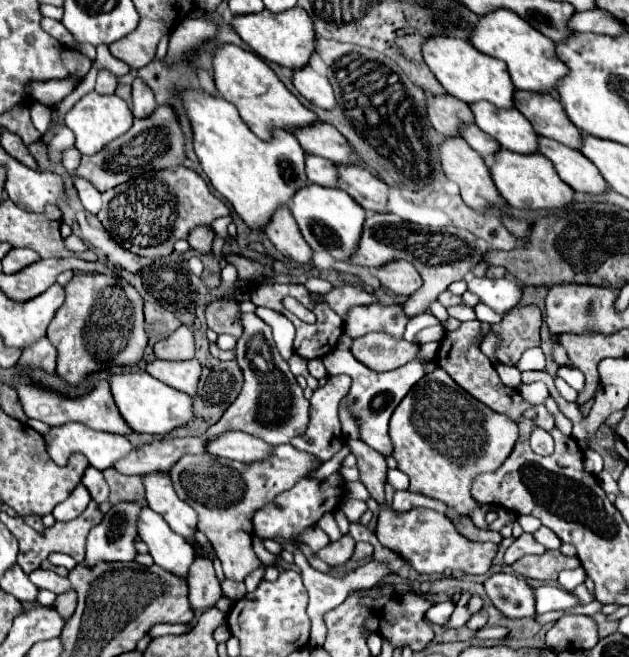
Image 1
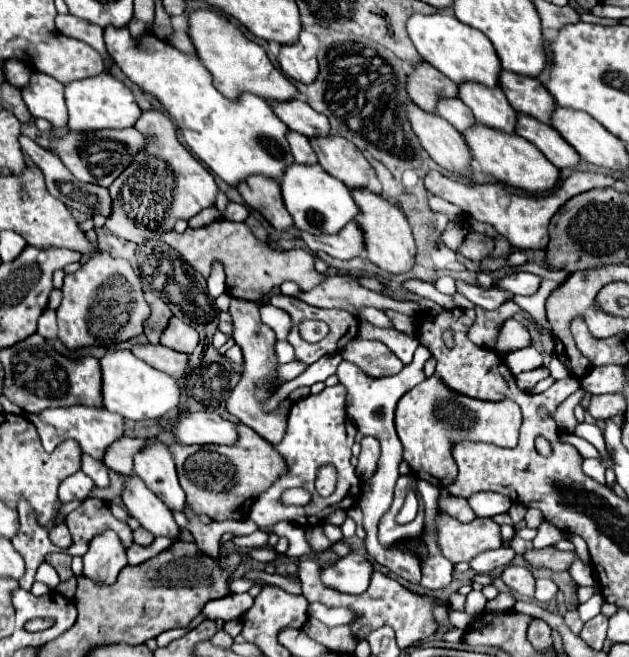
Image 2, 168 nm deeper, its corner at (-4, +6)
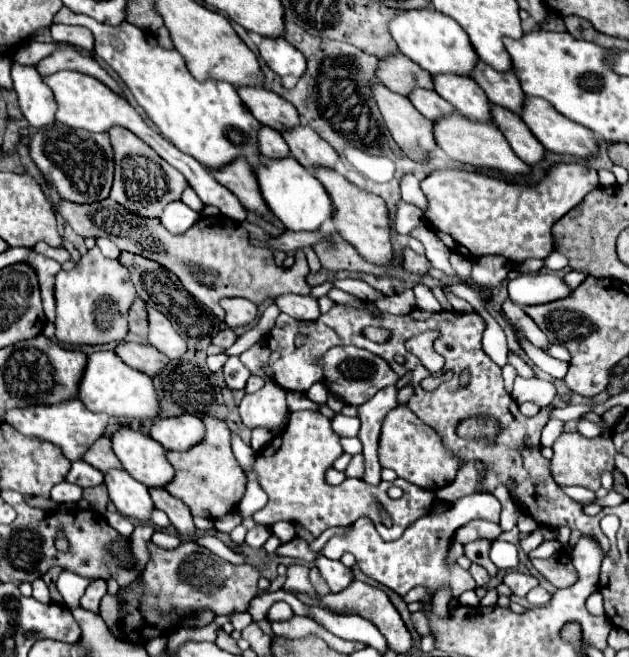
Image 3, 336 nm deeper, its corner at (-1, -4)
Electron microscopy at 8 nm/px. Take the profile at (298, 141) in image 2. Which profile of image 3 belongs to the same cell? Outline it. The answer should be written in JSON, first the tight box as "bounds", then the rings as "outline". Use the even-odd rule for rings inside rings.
{"bounds":[259,126,289,160],"outline":[[[261,126],[261,132],[259,132],[259,144],[261,144],[261,152],[263,156],[267,158],[275,158],[275,160],[281,160],[281,158],[289,158],[289,146],[285,144],[285,138],[273,130],[273,128],[267,128],[267,126]]]}

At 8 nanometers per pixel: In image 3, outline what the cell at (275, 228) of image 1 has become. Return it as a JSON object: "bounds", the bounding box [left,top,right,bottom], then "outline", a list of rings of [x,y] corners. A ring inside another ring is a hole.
{"bounds":[213,160,271,216],"outline":[[[235,160],[233,164],[217,170],[213,176],[217,182],[229,188],[247,210],[253,210],[259,216],[271,214],[269,206],[261,198],[255,170],[247,160]]]}

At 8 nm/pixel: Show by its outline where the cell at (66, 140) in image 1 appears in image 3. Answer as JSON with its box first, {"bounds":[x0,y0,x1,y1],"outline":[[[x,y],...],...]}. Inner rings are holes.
{"bounds":[11,62,57,128],"outline":[[[13,62],[11,78],[19,96],[19,108],[27,122],[33,128],[47,128],[55,124],[57,100],[39,72],[33,66],[21,66]]]}

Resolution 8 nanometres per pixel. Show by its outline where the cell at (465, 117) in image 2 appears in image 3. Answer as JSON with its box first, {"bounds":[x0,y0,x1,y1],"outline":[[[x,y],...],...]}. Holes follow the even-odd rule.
{"bounds":[409,88,455,122],"outline":[[[417,88],[409,100],[431,122],[435,122],[435,120],[439,120],[439,118],[449,116],[449,114],[455,112],[455,108],[447,100],[441,100],[441,96],[437,96],[437,92],[433,92],[433,90]]]}

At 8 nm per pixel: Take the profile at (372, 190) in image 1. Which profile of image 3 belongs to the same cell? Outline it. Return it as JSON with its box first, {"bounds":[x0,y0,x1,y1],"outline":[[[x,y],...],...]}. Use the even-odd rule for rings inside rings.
{"bounds":[283,126,341,168],"outline":[[[309,126],[283,132],[283,138],[289,144],[291,156],[305,168],[335,168],[341,158],[337,150],[329,142],[321,140]]]}

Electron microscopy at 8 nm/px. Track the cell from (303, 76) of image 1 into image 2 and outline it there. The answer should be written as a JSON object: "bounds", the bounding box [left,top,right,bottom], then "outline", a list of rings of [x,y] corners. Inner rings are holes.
{"bounds":[278,42,318,84],"outline":[[[300,42],[296,44],[282,44],[280,46],[280,54],[278,54],[278,62],[282,72],[292,78],[298,80],[302,84],[312,84],[318,76],[318,62],[316,58],[308,58],[304,54],[304,48]]]}

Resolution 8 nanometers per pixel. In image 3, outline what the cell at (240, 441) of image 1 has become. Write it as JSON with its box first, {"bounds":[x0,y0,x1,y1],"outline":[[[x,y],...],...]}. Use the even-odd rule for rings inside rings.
{"bounds":[151,414,205,450],"outline":[[[185,414],[177,418],[157,420],[151,426],[151,436],[165,448],[165,450],[189,450],[191,446],[199,444],[205,438],[205,424],[201,418]]]}

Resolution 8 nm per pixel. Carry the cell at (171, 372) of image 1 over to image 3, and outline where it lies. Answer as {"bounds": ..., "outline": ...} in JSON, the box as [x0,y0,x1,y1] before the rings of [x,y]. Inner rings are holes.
{"bounds":[115,342,169,376],"outline":[[[119,342],[115,352],[119,354],[119,358],[135,368],[145,372],[147,376],[157,376],[159,372],[163,372],[169,364],[169,358],[161,352],[157,352],[151,344],[133,344],[133,342]]]}

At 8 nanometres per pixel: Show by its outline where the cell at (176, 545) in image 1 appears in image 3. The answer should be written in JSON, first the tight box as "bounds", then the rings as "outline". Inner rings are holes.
{"bounds":[105,470,155,522],"outline":[[[115,470],[105,474],[105,484],[109,488],[109,498],[115,504],[115,508],[139,522],[151,522],[151,514],[155,510],[155,504],[149,496],[149,488],[131,478],[125,470]]]}

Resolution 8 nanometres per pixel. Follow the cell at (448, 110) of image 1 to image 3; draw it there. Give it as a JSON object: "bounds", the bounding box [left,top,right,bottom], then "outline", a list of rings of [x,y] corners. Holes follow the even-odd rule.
{"bounds":[377,54,433,96],"outline":[[[401,54],[383,58],[383,64],[377,74],[383,86],[401,96],[409,96],[415,88],[433,90],[433,78],[429,76],[429,72],[421,72],[417,64],[413,64],[407,56]]]}

